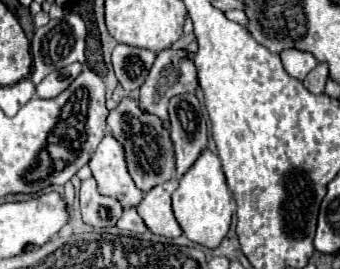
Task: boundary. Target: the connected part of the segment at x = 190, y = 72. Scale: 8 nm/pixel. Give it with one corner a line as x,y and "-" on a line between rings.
162,50
140,88
140,106
168,120
168,100
198,90
198,68
186,50

